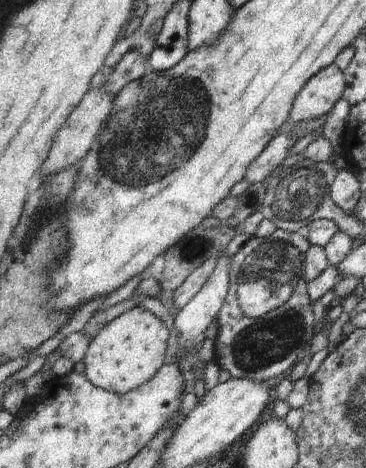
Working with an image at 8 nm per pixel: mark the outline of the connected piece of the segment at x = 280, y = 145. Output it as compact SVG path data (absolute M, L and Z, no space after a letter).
M285 130L275 135L269 145L255 158L255 161L250 163L242 180L245 181L246 178L249 184L265 181L275 168L280 167L281 162L288 155L288 149L293 146L294 142L293 135L289 135Z

